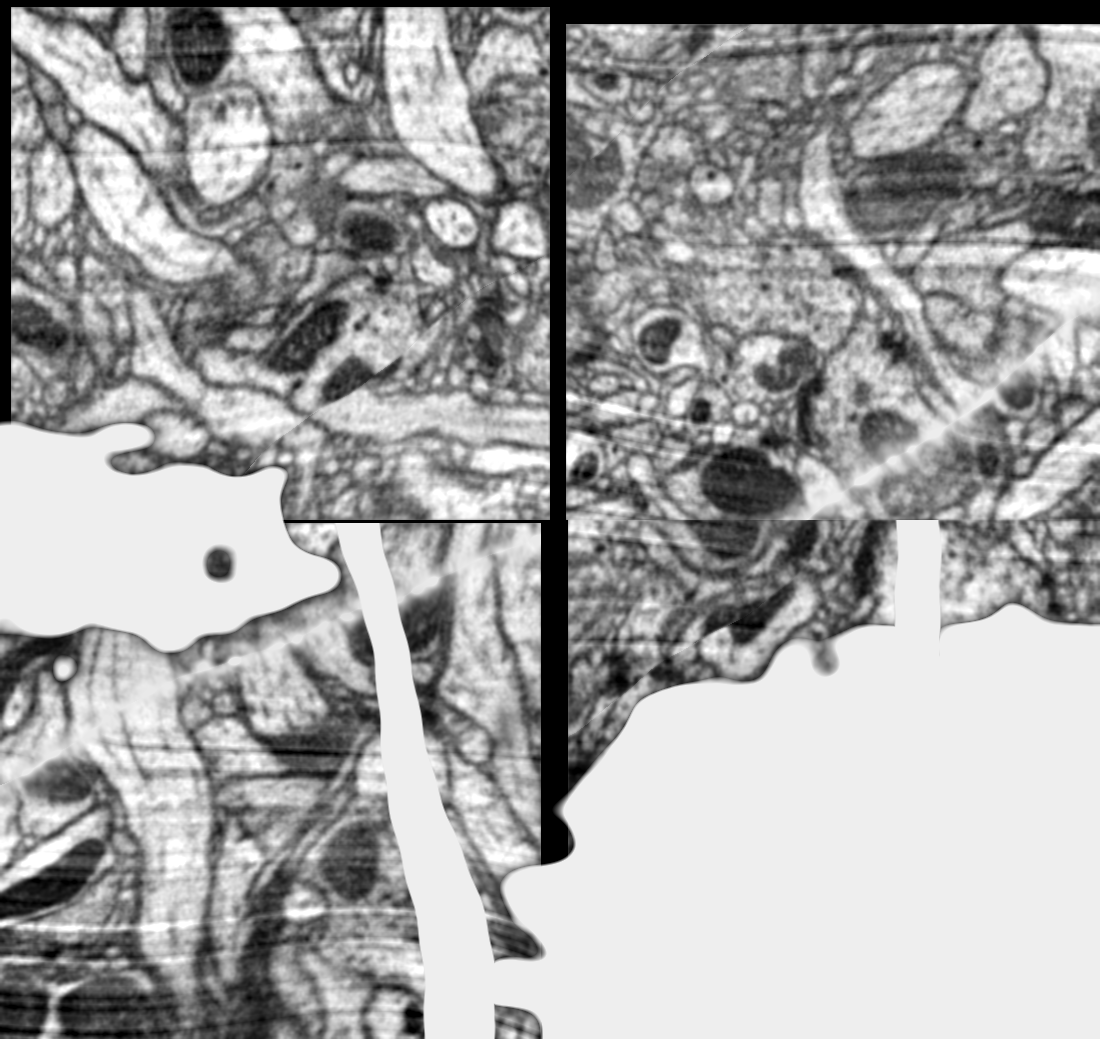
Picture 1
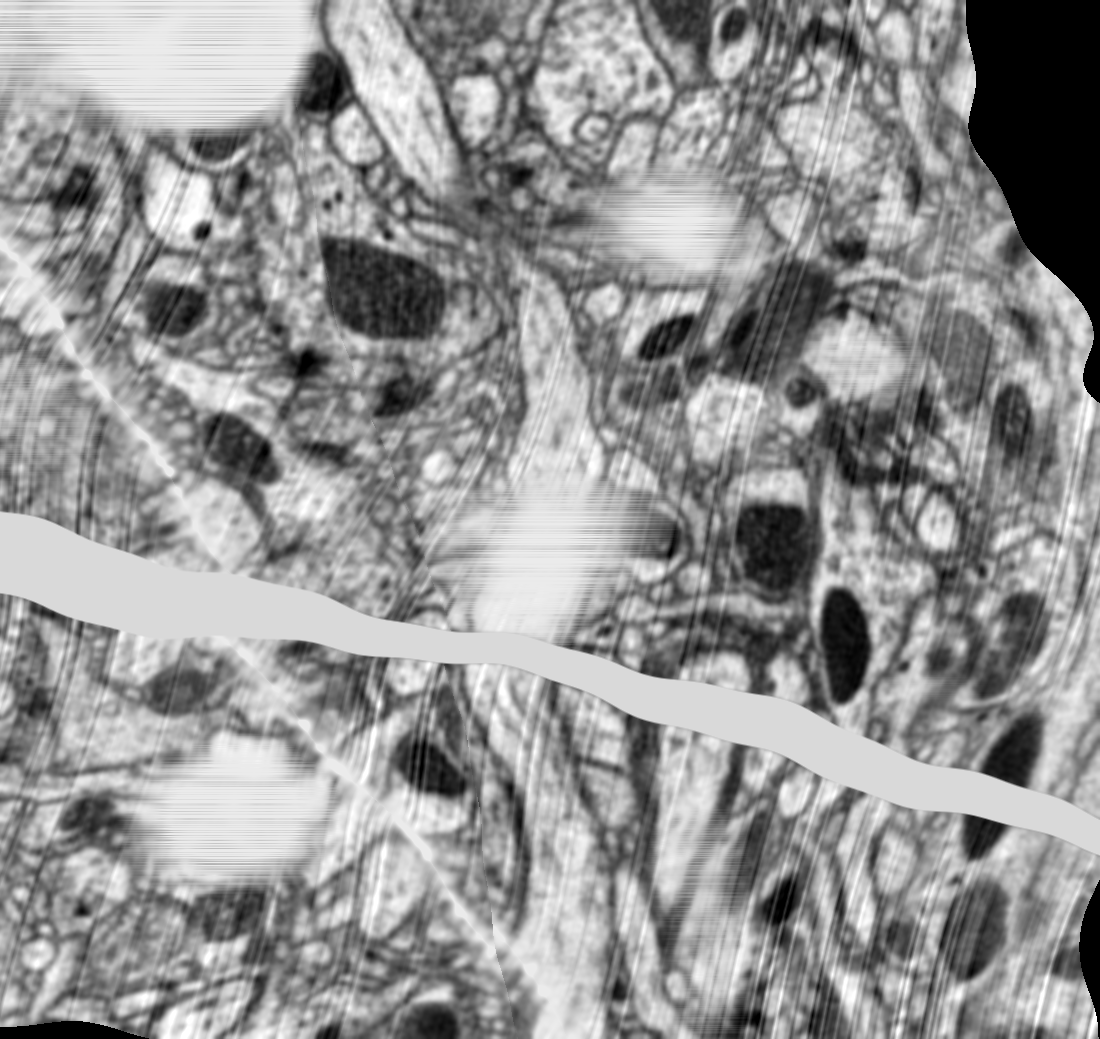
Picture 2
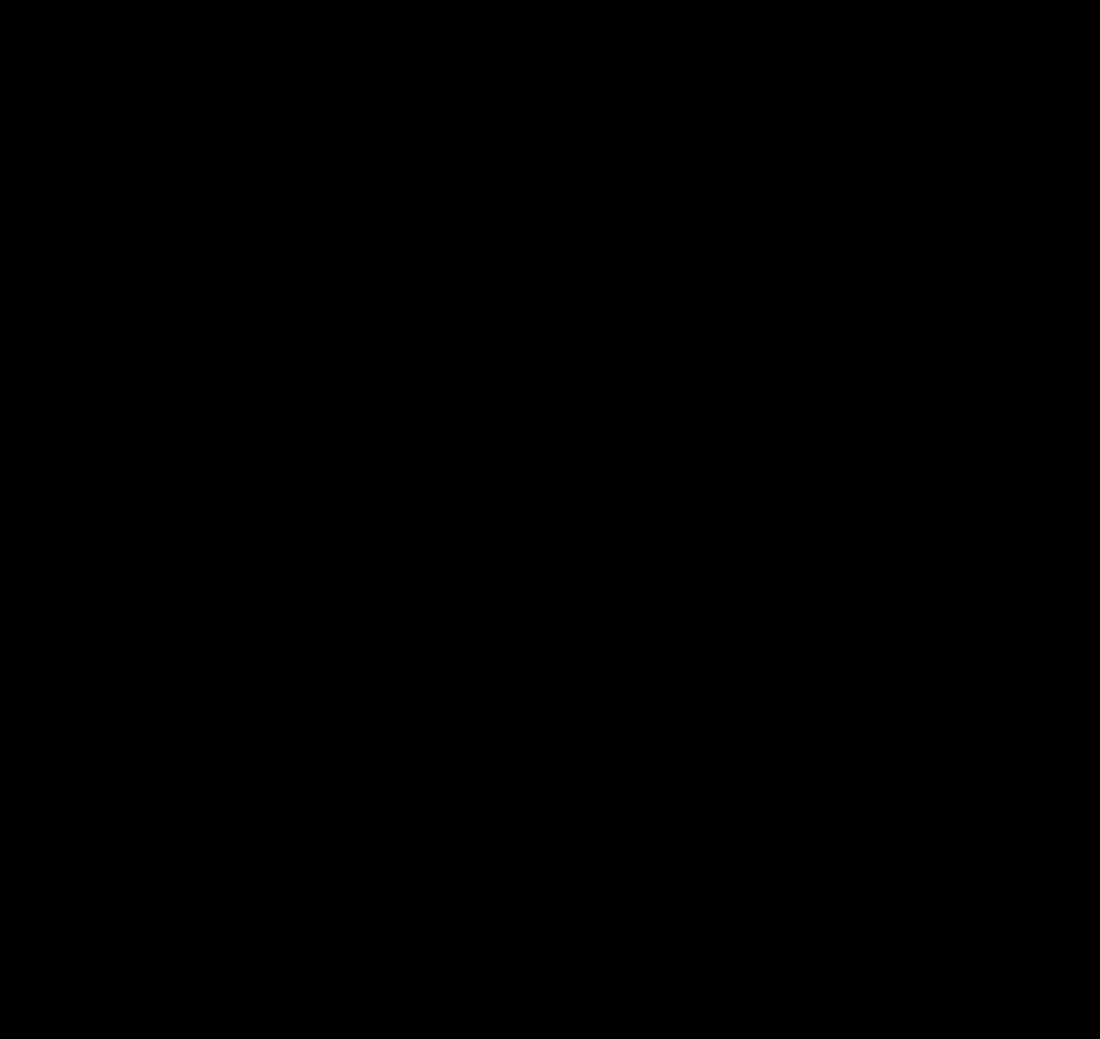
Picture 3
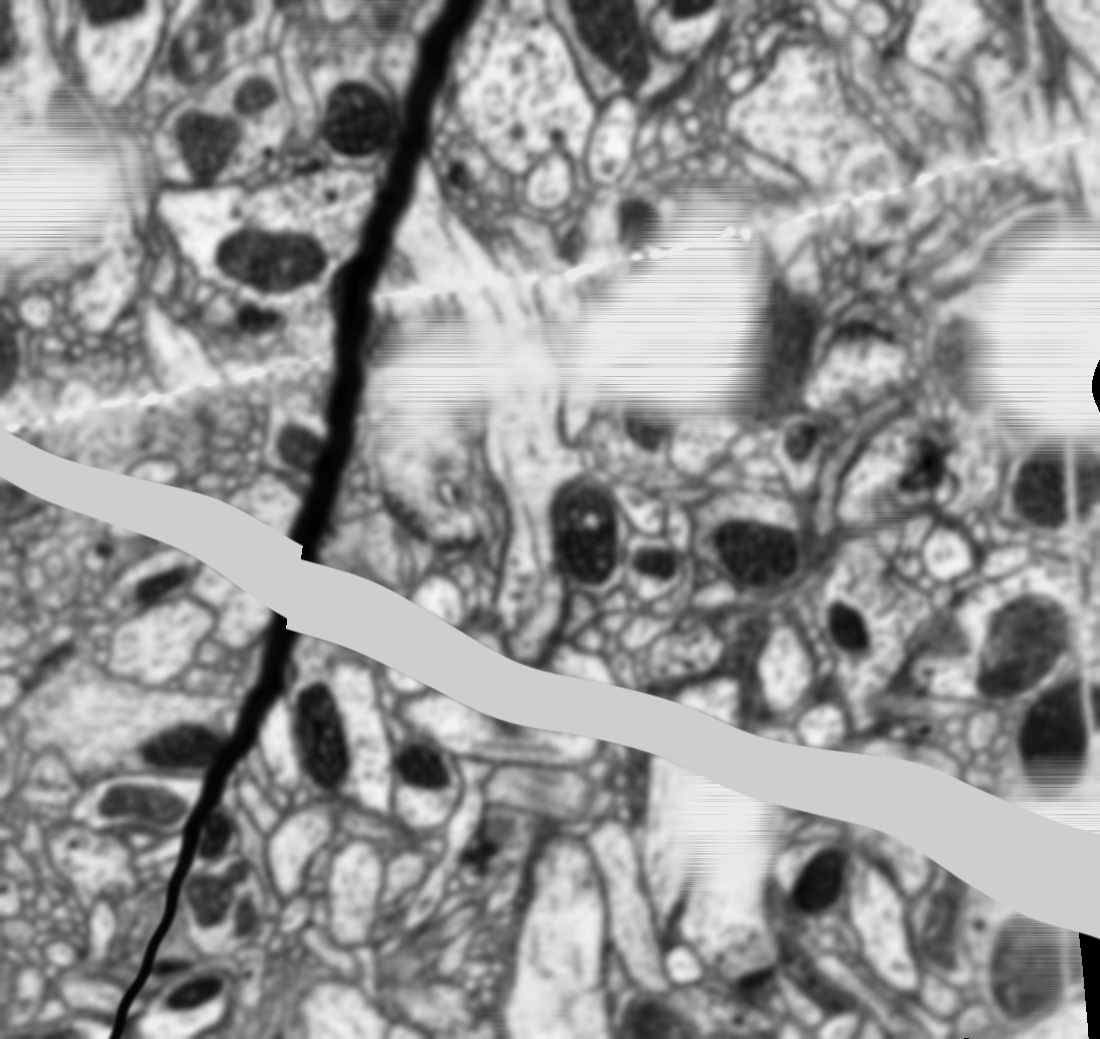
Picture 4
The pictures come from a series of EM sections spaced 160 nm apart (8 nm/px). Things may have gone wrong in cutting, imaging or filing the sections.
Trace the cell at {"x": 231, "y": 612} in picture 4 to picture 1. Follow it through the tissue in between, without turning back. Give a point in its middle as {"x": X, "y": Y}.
{"x": 1014, "y": 84}

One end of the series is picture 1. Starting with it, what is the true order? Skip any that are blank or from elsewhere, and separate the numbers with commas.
1, 2, 4

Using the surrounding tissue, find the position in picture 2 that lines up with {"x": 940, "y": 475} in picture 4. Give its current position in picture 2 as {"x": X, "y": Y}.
{"x": 936, "y": 451}

